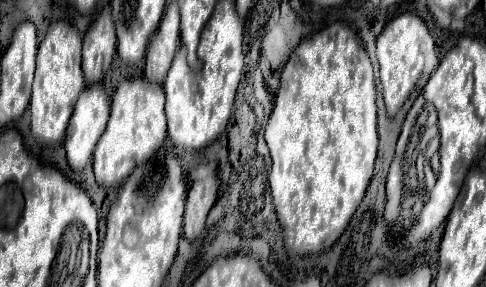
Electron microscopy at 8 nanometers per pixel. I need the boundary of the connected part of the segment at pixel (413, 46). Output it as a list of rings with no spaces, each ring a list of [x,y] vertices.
[[[406,12],[386,24],[386,28],[382,30],[376,42],[376,56],[380,64],[380,84],[382,84],[382,94],[384,94],[388,116],[394,116],[400,110],[400,106],[404,104],[404,100],[416,86],[424,68],[426,56],[432,50],[434,50],[434,40],[430,36],[428,26],[424,24],[420,16]]]

